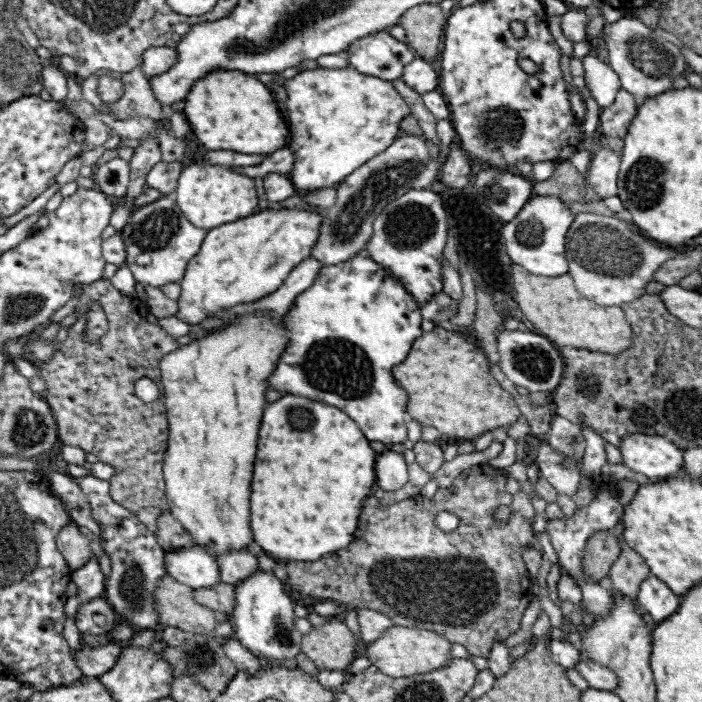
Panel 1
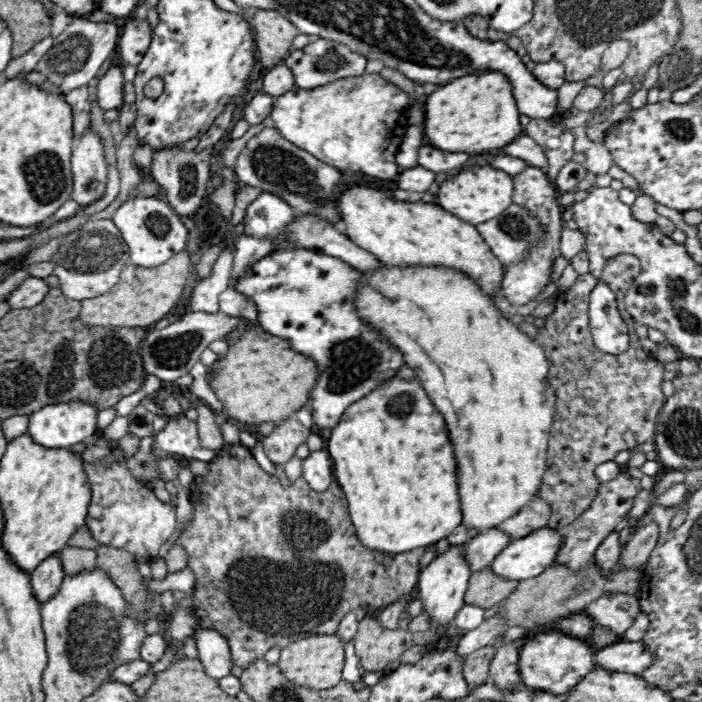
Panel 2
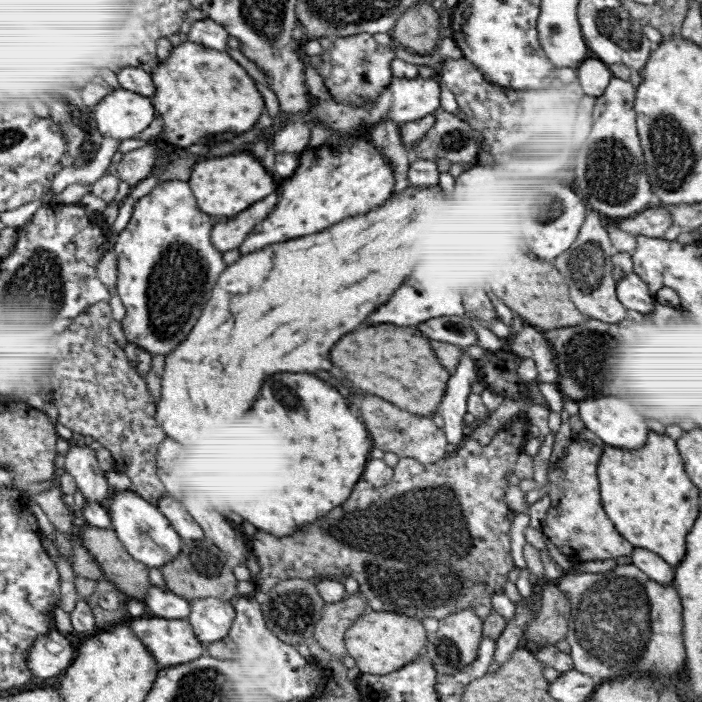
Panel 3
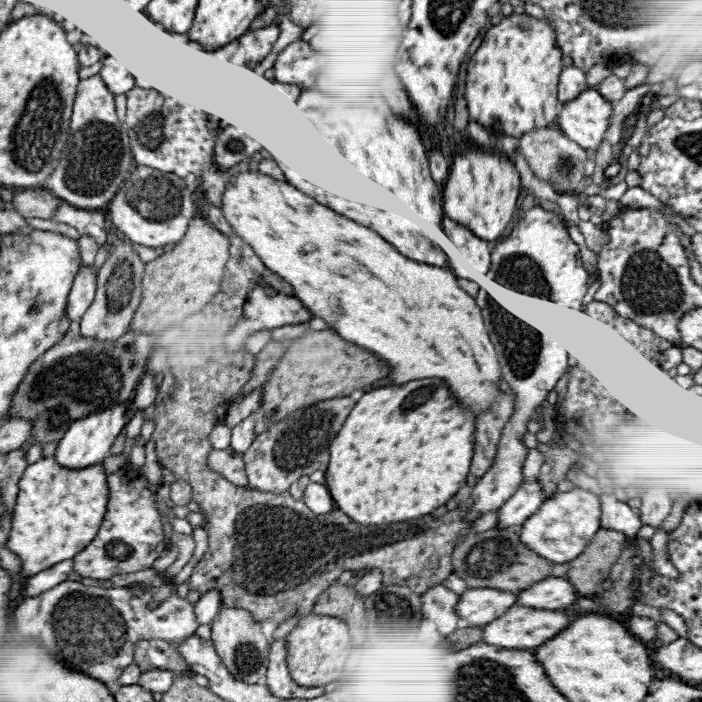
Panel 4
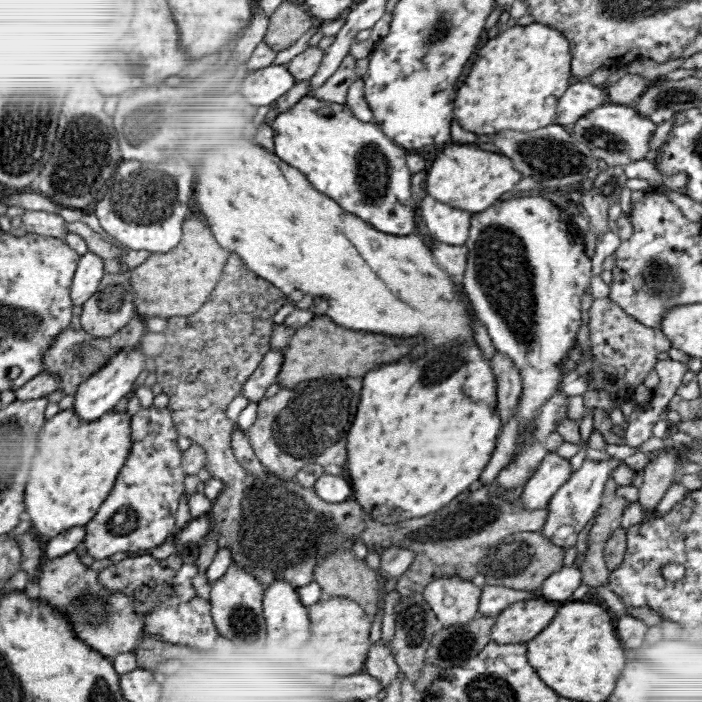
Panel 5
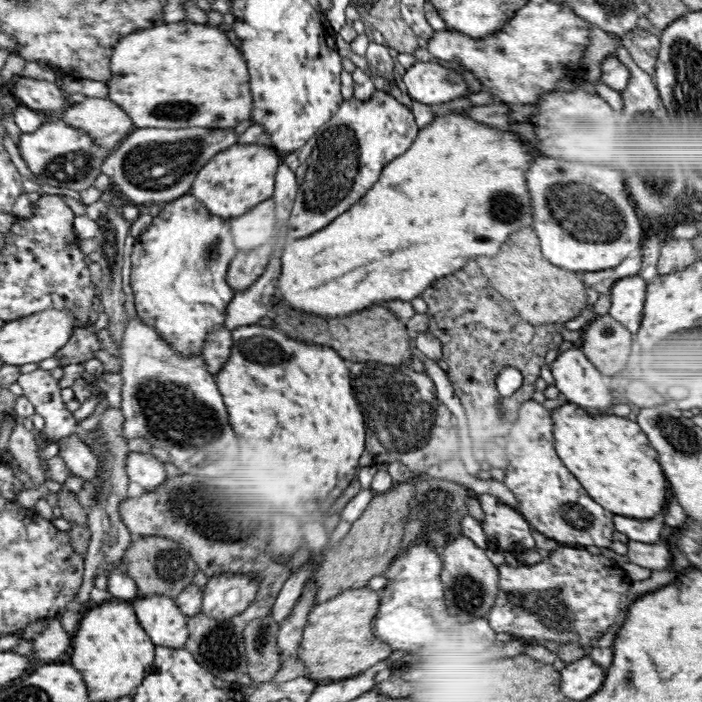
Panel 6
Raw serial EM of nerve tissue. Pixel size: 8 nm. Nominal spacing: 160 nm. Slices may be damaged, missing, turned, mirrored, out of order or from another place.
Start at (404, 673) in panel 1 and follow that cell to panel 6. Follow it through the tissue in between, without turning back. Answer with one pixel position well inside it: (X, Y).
(334, 640)

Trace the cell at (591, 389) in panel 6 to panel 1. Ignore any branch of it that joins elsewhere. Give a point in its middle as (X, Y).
(652, 456)

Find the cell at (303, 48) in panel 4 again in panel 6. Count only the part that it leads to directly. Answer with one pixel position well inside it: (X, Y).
(428, 83)

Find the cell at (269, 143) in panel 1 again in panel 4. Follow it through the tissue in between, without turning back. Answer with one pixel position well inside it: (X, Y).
(518, 73)

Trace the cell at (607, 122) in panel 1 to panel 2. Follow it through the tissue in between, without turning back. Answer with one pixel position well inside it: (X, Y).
(78, 98)

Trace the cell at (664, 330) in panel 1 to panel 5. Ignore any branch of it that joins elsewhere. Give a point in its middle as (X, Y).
(75, 356)

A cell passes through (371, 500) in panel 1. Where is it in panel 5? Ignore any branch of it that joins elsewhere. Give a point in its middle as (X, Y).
(276, 529)

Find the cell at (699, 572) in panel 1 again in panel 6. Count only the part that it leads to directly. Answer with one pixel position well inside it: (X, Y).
(606, 453)

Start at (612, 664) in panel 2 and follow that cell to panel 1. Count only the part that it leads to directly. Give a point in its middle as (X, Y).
(91, 661)

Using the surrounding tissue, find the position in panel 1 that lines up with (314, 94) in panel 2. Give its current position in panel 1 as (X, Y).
(379, 89)

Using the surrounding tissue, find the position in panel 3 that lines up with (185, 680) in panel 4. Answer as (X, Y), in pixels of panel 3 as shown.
(515, 660)

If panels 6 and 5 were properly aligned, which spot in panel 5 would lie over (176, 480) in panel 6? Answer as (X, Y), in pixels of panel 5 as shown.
(533, 480)

